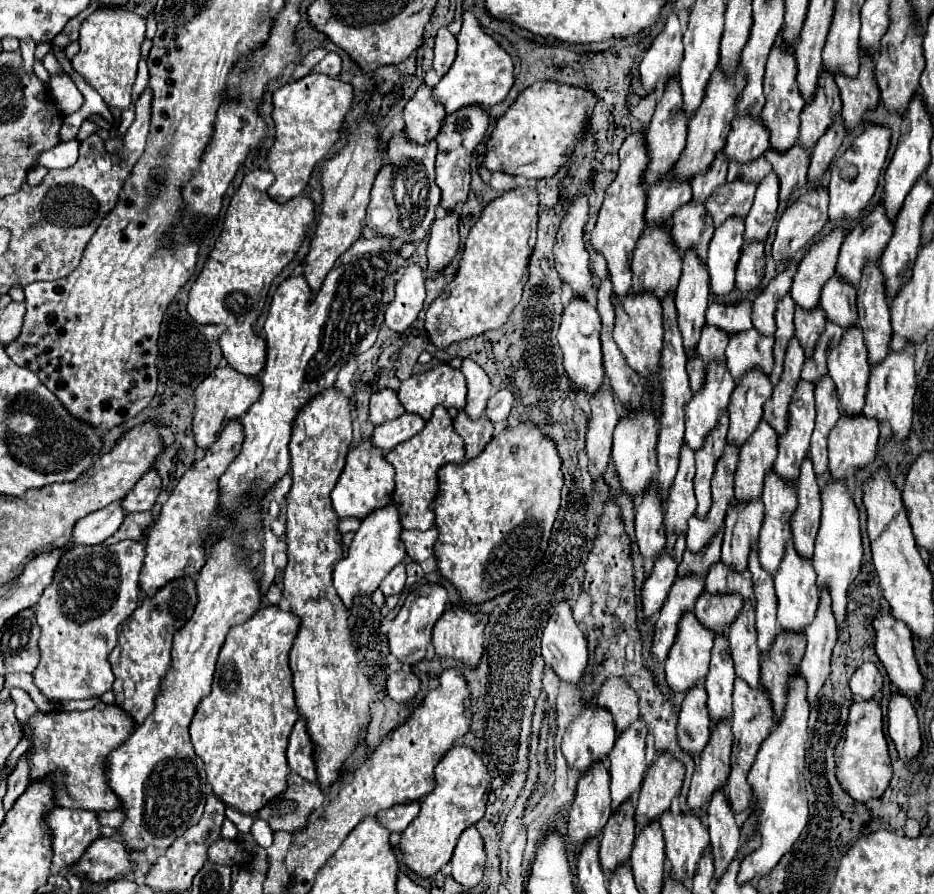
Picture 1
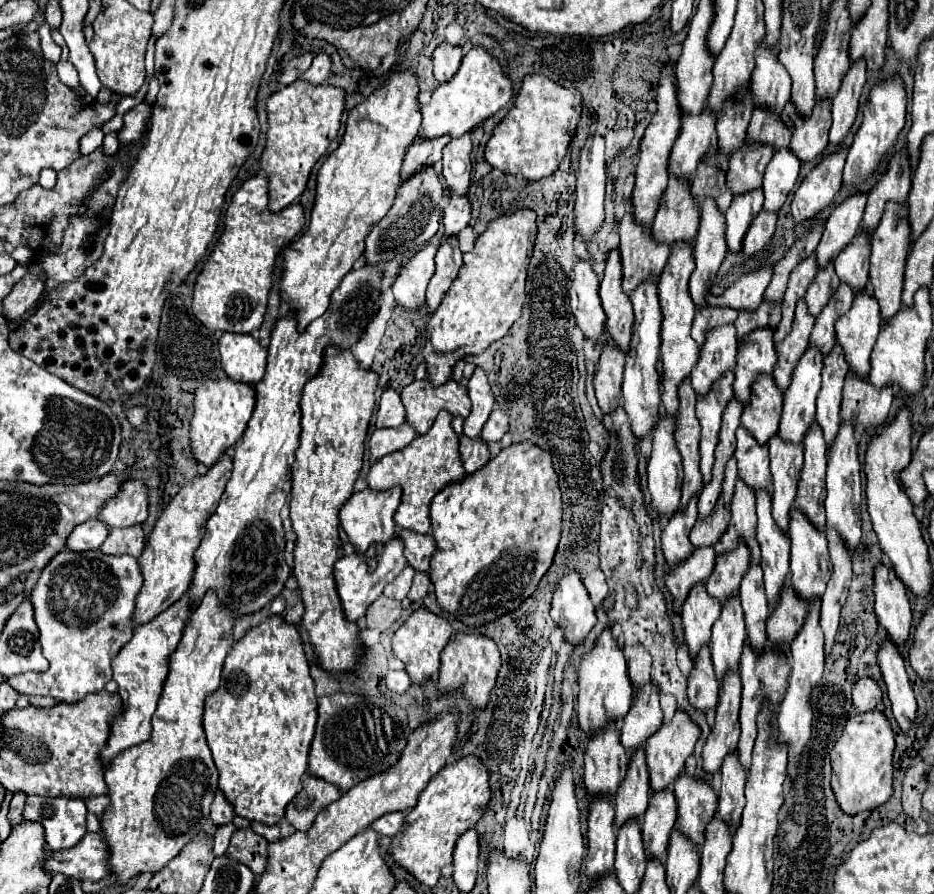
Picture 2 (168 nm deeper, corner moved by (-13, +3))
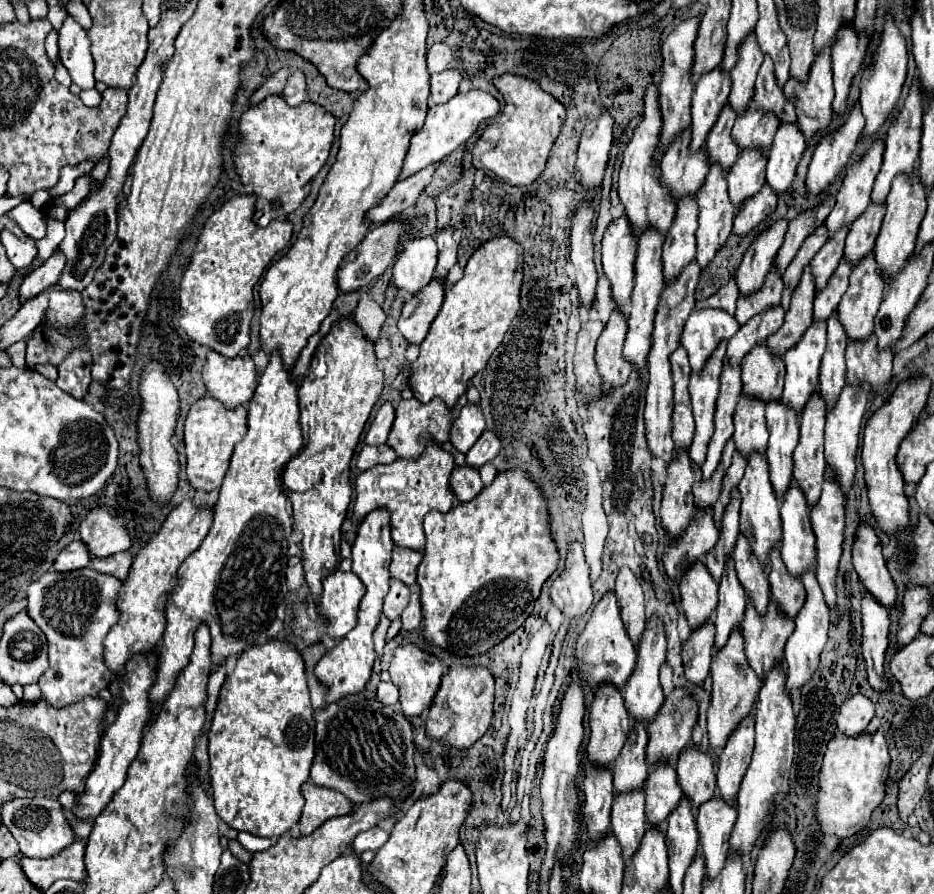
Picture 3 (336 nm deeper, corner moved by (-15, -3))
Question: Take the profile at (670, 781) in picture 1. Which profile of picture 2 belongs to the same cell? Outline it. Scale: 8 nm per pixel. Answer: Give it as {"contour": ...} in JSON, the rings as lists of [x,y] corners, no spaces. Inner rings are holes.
{"contour":[[[677,707],[673,719],[669,723],[663,723],[659,727],[657,735],[653,733],[647,739],[647,743],[645,743],[645,757],[647,757],[647,767],[649,767],[651,789],[653,791],[661,791],[661,789],[669,787],[679,777],[679,773],[683,773],[685,759],[693,753],[693,747],[695,747],[699,735],[701,735],[699,725],[681,707]]]}

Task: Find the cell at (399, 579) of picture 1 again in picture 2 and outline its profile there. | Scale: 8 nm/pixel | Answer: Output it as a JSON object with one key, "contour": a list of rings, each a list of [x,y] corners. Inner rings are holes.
{"contour":[[[405,567],[391,583],[389,583],[389,587],[385,587],[383,589],[383,595],[385,597],[393,597],[393,599],[399,599],[399,601],[403,601],[405,597],[407,597],[407,593],[409,593],[409,589],[411,589],[411,581],[413,581],[413,575],[415,575],[415,571],[413,571],[413,567]]]}

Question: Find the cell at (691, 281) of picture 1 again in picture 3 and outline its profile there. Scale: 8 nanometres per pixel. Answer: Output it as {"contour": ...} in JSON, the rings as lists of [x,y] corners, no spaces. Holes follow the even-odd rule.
{"contour":[[[711,165],[705,183],[697,195],[697,205],[699,205],[699,229],[697,229],[697,263],[701,269],[707,269],[709,261],[723,249],[727,237],[731,235],[733,229],[733,219],[735,219],[735,207],[731,207],[729,195],[727,195],[727,179],[719,165]]]}

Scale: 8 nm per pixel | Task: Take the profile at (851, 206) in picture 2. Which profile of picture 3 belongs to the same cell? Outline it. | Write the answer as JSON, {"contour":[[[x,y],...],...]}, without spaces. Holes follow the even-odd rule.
{"contour":[[[875,141],[865,157],[847,169],[843,185],[835,197],[837,203],[825,221],[829,237],[833,237],[839,227],[851,227],[853,221],[857,221],[857,217],[861,217],[863,211],[869,207],[873,181],[881,169],[883,147],[883,141]]]}

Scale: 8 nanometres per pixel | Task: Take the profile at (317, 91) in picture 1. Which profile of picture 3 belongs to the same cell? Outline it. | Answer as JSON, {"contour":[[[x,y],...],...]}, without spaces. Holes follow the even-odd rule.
{"contour":[[[271,95],[243,113],[239,131],[241,141],[235,145],[235,167],[243,185],[251,183],[253,193],[259,197],[255,223],[267,227],[271,221],[287,217],[307,197],[311,179],[329,157],[335,117],[313,101],[291,107],[281,95]]]}

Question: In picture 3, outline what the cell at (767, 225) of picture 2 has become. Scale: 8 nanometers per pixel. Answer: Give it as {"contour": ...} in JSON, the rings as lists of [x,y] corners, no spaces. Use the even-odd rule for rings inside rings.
{"contour":[[[765,185],[755,197],[747,199],[745,205],[739,209],[735,217],[733,233],[737,233],[739,237],[745,237],[751,231],[755,231],[761,225],[761,221],[765,221],[765,217],[775,211],[775,205],[777,205],[777,197],[771,191],[771,187]]]}

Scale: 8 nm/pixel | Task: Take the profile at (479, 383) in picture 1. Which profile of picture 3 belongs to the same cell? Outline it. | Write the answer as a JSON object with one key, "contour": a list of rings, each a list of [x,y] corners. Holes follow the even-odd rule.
{"contour":[[[467,403],[457,413],[457,419],[451,429],[451,443],[455,445],[457,451],[467,453],[483,431],[485,431],[485,415],[483,415],[481,405]]]}

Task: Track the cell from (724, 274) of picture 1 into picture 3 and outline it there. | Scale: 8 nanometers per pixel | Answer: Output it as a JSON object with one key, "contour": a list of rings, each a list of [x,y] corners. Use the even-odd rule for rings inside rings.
{"contour":[[[745,149],[727,175],[729,183],[729,199],[739,209],[747,197],[759,193],[765,185],[765,165],[767,157],[763,153],[755,153],[753,149]]]}

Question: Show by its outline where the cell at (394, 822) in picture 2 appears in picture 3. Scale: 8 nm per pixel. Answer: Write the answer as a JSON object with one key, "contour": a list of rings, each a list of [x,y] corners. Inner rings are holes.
{"contour":[[[371,827],[371,829],[367,829],[367,831],[363,831],[363,833],[359,833],[359,835],[355,837],[355,841],[353,841],[353,851],[355,851],[355,853],[363,853],[363,851],[367,851],[367,849],[377,851],[379,847],[383,847],[383,845],[387,843],[387,837],[389,837],[389,833],[387,833],[385,829],[381,829],[381,827]]]}

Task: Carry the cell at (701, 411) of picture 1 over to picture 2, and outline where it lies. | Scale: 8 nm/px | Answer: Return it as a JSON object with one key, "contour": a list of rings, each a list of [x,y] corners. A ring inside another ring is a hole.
{"contour":[[[721,325],[707,331],[705,343],[699,349],[699,359],[691,371],[691,383],[697,395],[705,395],[719,375],[735,369],[735,353],[737,337],[733,325]]]}

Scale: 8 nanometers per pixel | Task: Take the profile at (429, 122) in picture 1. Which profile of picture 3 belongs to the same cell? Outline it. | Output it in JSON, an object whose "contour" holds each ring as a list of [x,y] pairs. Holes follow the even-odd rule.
{"contour":[[[429,165],[427,169],[421,169],[419,173],[399,181],[391,193],[381,201],[383,205],[373,207],[367,217],[371,217],[371,223],[383,223],[387,217],[395,217],[397,213],[403,213],[411,209],[417,201],[417,197],[425,191],[425,187],[433,181],[433,173],[437,171],[437,165]]]}

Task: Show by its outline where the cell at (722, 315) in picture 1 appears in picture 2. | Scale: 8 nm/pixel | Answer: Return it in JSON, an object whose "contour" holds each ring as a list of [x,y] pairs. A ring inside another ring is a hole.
{"contour":[[[769,265],[759,267],[757,271],[743,273],[737,283],[733,283],[721,297],[713,297],[711,294],[706,295],[708,305],[717,307],[717,305],[727,305],[735,307],[737,311],[753,311],[759,307],[763,293],[771,281],[773,269]]]}

